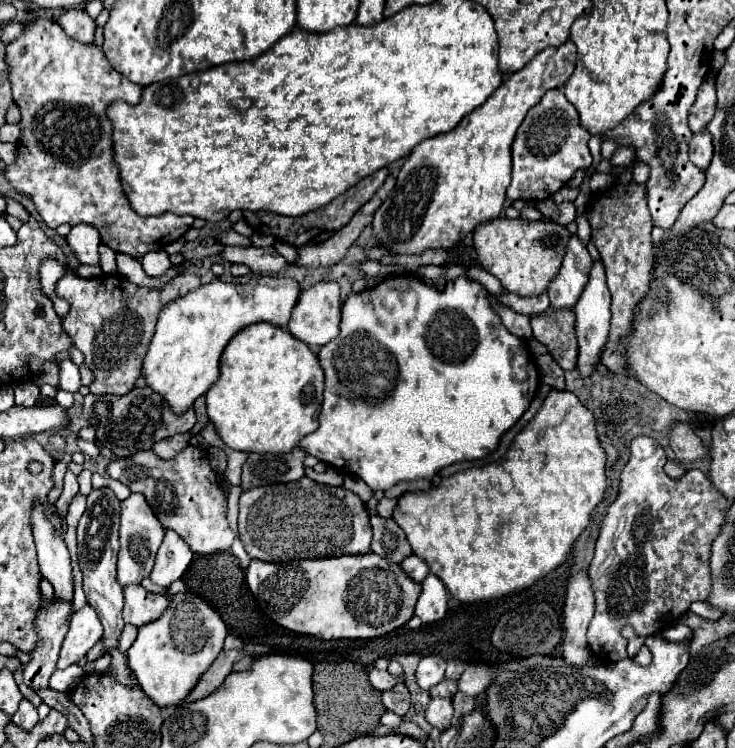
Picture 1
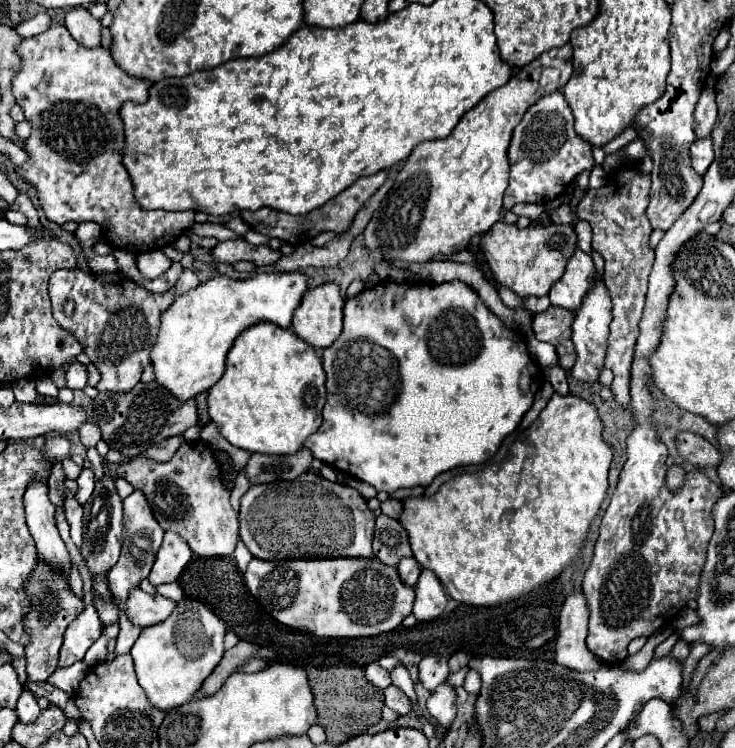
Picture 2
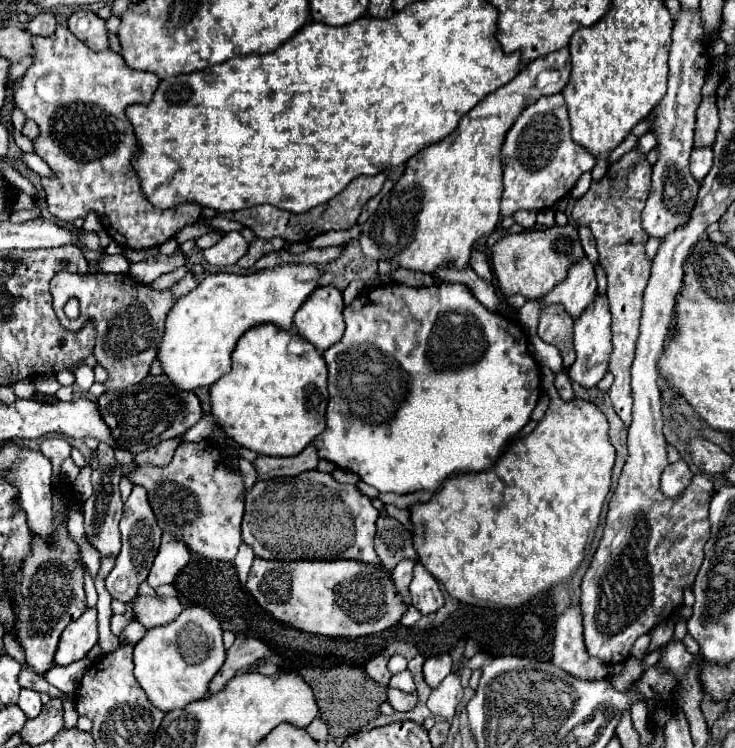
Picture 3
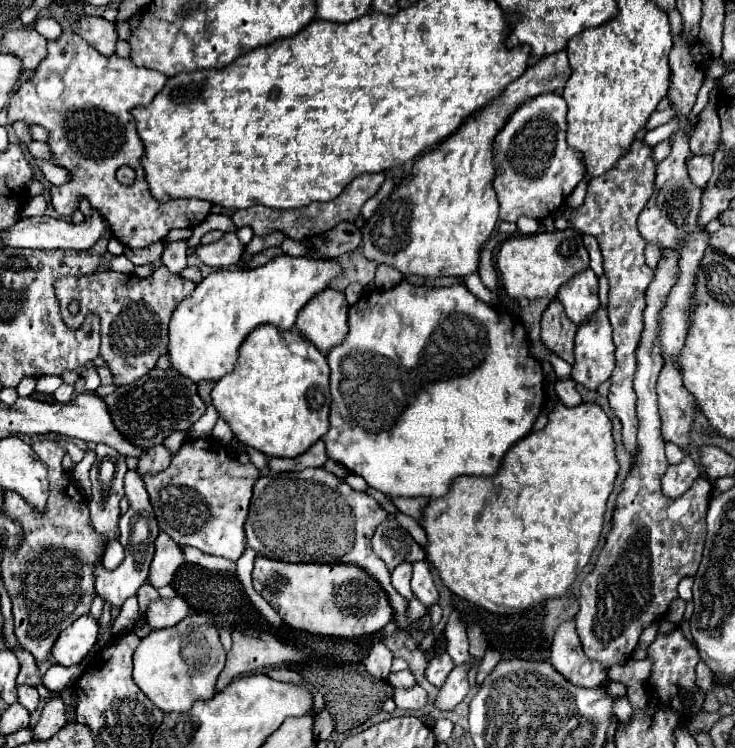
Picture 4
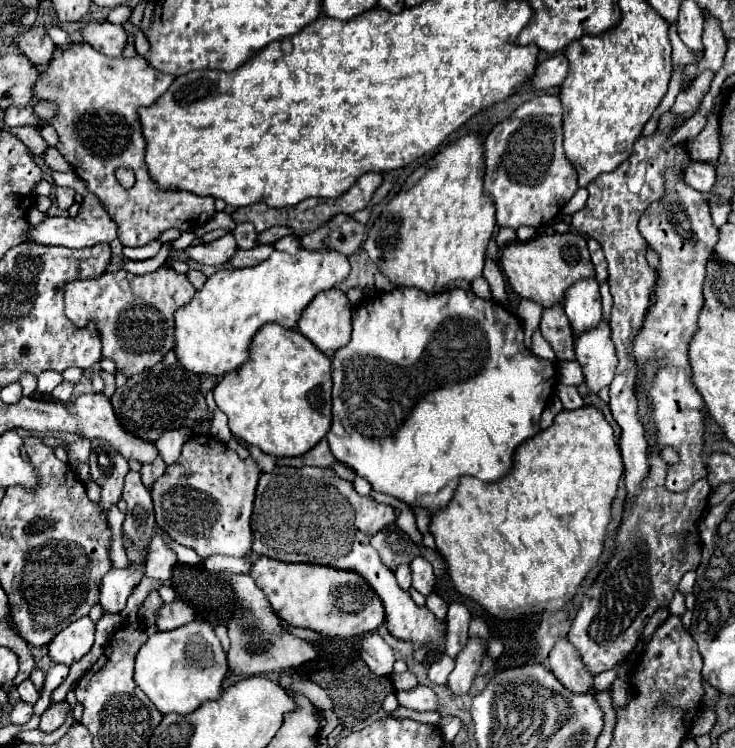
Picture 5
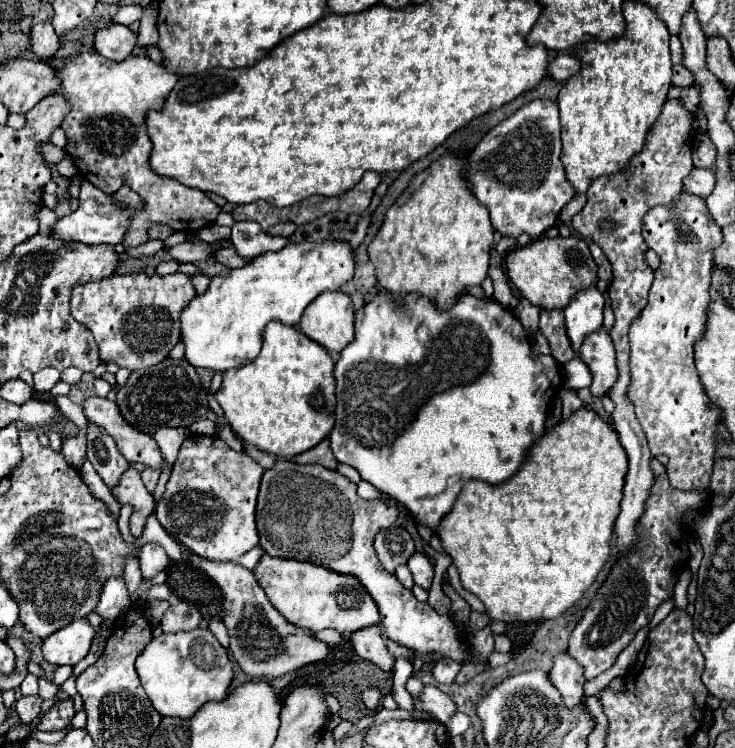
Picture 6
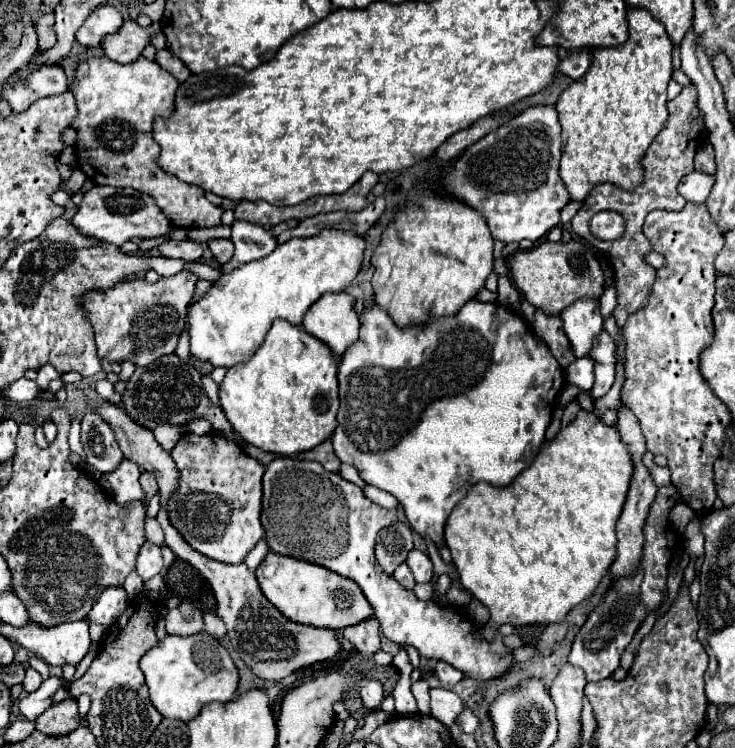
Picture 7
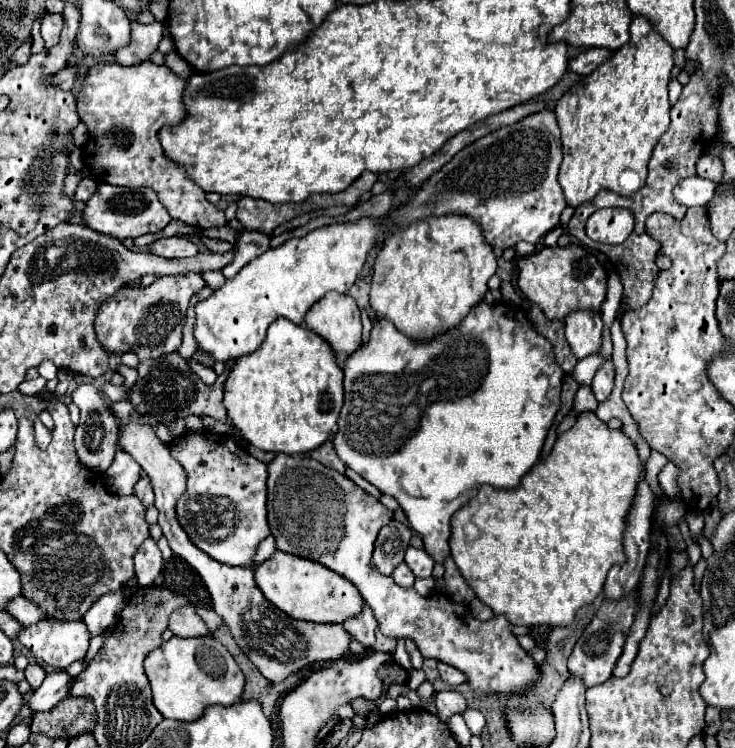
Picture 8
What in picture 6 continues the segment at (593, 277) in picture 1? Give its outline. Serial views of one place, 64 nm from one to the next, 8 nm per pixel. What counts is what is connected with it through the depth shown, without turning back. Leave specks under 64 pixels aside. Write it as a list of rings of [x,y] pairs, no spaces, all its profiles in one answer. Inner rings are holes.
[[[600,328],[598,332],[592,332],[590,336],[586,336],[578,352],[578,358],[588,366],[592,374],[590,392],[594,396],[606,394],[618,378],[616,352],[614,352],[614,344],[608,330]]]

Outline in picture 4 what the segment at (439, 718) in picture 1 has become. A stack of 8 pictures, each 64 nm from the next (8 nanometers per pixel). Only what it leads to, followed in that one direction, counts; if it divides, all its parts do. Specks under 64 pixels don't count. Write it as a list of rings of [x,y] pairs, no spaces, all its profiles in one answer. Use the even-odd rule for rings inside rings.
[[[456,666],[450,676],[446,678],[444,686],[438,690],[436,700],[432,702],[438,710],[454,710],[456,704],[460,704],[464,700],[464,696],[468,694],[470,686],[468,686],[468,678],[466,678],[468,668],[466,666]]]

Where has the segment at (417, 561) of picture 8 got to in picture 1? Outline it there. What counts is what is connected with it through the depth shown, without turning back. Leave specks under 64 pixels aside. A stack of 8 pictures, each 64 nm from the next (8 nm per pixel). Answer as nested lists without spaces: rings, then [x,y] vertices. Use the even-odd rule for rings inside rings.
[[[430,574],[426,580],[422,580],[422,588],[424,590],[422,590],[418,604],[416,604],[416,616],[424,624],[432,624],[436,620],[442,620],[446,614],[446,606],[448,606],[446,586],[434,574]]]

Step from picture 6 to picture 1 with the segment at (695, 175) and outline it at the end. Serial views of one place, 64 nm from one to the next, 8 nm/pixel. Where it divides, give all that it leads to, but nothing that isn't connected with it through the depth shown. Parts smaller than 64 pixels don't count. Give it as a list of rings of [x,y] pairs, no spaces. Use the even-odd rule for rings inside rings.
[[[708,130],[696,132],[690,140],[690,160],[700,168],[706,170],[710,160],[712,160],[714,148],[712,148],[712,136]]]

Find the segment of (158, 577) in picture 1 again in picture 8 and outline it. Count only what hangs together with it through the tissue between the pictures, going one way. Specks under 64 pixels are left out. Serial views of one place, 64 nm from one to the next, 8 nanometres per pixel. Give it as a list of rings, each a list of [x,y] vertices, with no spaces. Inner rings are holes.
[[[146,538],[134,556],[136,578],[140,586],[150,586],[162,572],[162,554],[152,538]]]

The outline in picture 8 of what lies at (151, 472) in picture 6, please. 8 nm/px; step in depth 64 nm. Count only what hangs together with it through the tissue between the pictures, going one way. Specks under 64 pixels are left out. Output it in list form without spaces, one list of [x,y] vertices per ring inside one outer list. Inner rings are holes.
[[[142,476],[138,480],[138,484],[136,484],[136,496],[142,500],[144,506],[154,504],[154,490],[152,490],[152,484],[150,484],[148,476]]]

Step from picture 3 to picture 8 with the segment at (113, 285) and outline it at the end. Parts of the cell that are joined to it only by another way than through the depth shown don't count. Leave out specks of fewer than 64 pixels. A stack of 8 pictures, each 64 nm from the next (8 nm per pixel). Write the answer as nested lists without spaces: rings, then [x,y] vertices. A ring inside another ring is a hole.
[[[200,274],[162,276],[150,286],[126,286],[118,294],[104,300],[96,312],[94,328],[102,348],[110,354],[134,352],[140,360],[158,358],[162,354],[176,352],[182,342],[182,326],[186,322],[186,310],[192,294],[204,288]]]

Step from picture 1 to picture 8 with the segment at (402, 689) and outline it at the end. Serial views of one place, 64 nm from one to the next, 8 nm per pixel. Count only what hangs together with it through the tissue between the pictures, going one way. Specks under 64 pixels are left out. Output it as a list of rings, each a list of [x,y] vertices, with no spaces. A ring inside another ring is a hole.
[[[448,688],[448,690],[440,690],[434,692],[434,700],[436,700],[436,714],[442,722],[448,722],[450,716],[454,714],[462,714],[466,710],[466,700],[460,692]]]

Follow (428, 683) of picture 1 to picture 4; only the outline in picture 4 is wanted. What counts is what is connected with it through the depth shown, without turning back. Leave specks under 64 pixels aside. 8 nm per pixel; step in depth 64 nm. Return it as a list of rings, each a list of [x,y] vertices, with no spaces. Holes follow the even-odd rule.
[[[440,654],[440,656],[436,656],[436,658],[432,658],[428,662],[428,666],[426,666],[426,678],[428,678],[428,682],[432,682],[434,686],[440,688],[444,684],[446,676],[452,672],[452,668],[454,668],[452,658],[448,654]]]

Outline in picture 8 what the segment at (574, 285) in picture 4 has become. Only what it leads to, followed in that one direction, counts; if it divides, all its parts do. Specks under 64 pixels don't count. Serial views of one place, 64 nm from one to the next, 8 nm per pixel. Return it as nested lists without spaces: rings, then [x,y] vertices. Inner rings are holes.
[[[570,312],[566,316],[566,340],[576,358],[596,354],[602,344],[602,318],[598,312]]]

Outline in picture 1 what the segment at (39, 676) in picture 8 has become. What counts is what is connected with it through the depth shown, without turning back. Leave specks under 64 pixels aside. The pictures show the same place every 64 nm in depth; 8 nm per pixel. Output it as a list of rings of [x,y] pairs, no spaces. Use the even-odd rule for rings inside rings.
[[[22,700],[18,712],[16,712],[14,718],[12,718],[12,722],[14,722],[16,726],[20,726],[22,730],[30,732],[30,728],[34,728],[34,726],[38,724],[38,710],[36,710],[28,700]]]

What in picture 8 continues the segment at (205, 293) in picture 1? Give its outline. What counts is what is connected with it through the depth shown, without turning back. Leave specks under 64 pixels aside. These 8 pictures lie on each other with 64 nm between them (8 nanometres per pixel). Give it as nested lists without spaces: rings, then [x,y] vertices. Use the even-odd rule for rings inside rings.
[[[360,218],[356,224],[322,226],[302,238],[296,238],[296,250],[294,238],[290,238],[282,246],[248,262],[234,278],[228,278],[222,288],[214,290],[194,306],[194,340],[198,350],[210,354],[218,362],[230,362],[258,350],[266,338],[268,326],[276,318],[304,324],[306,312],[326,292],[348,292],[382,230],[382,220],[370,218]]]

